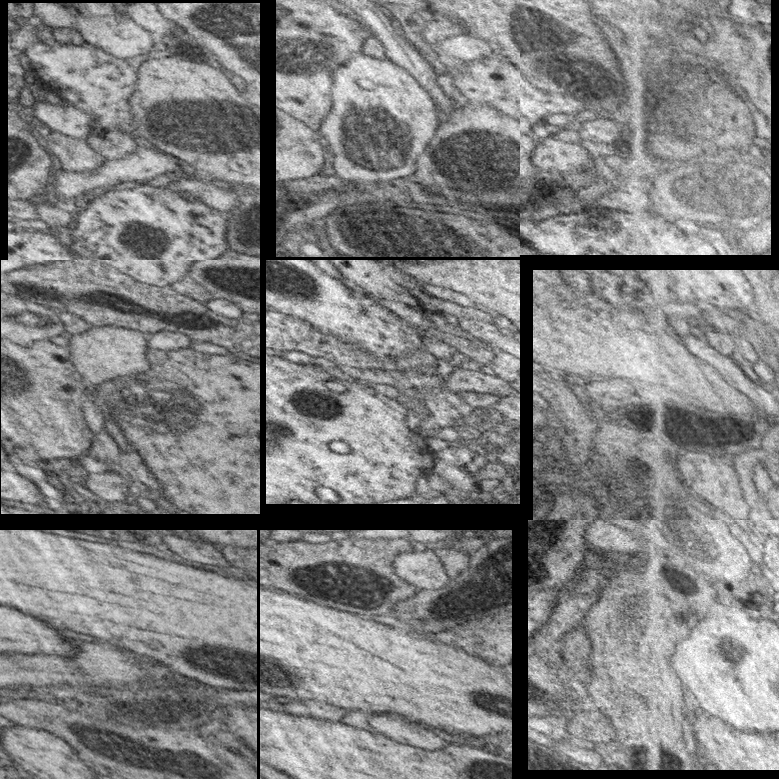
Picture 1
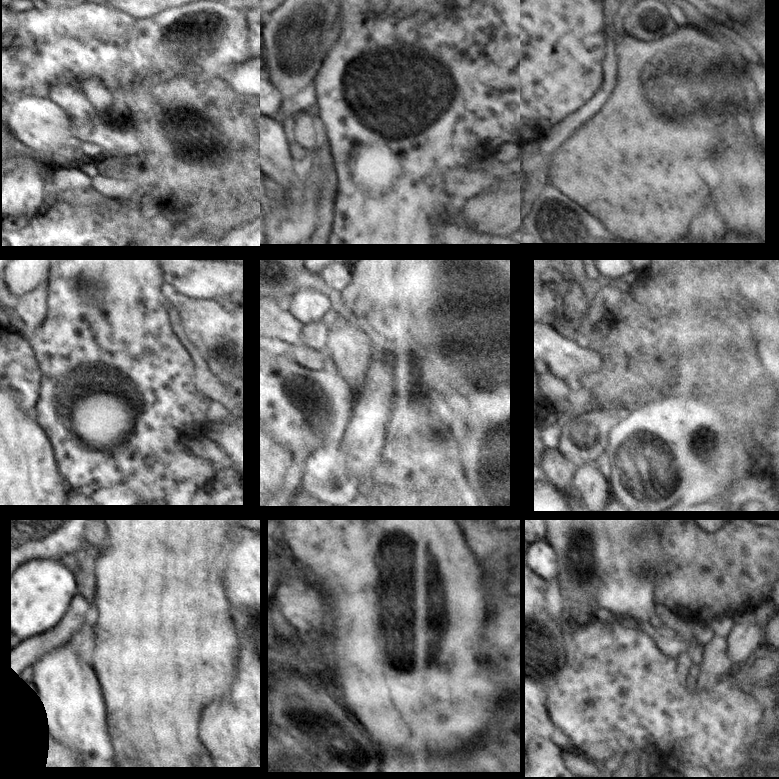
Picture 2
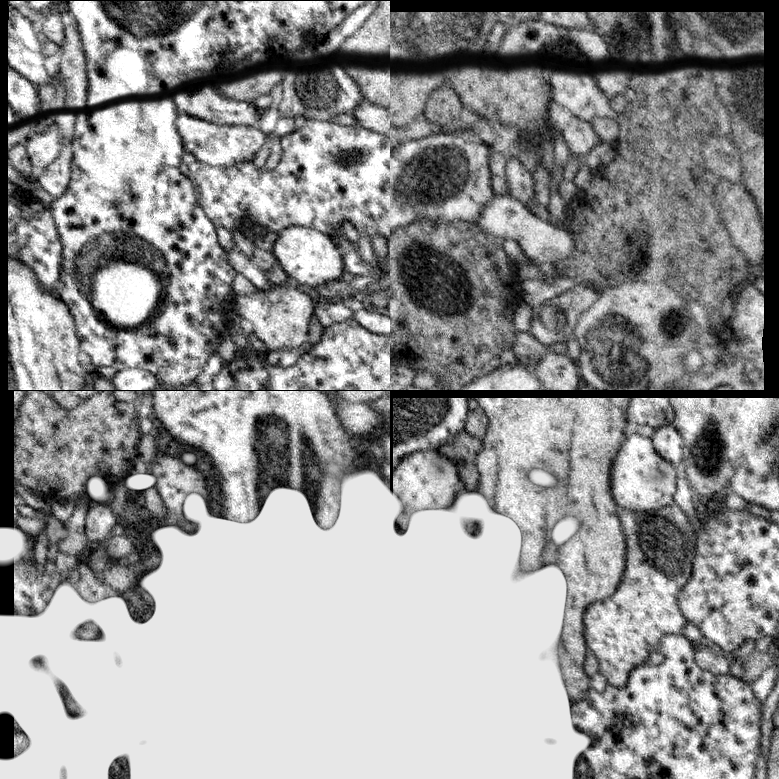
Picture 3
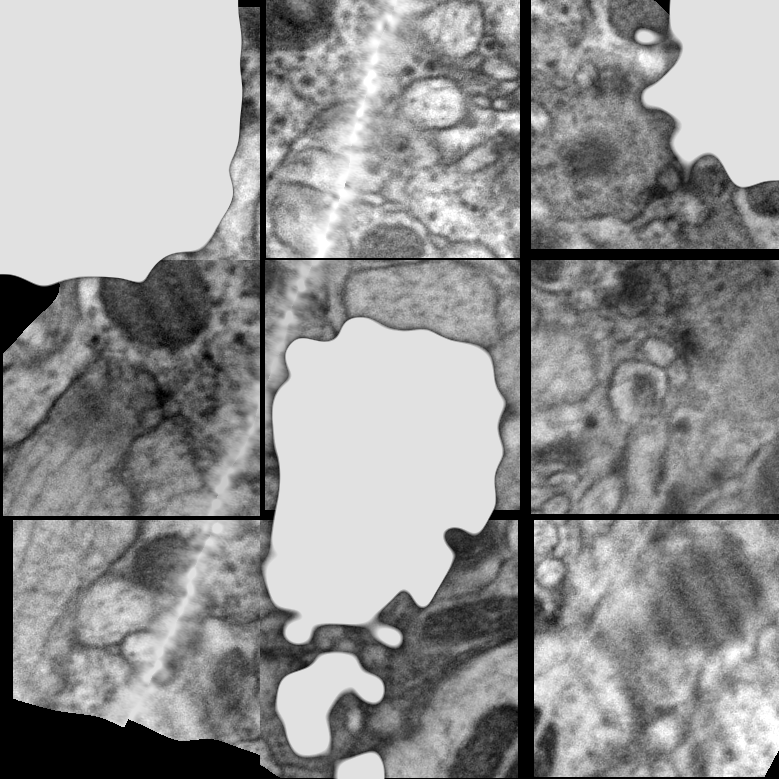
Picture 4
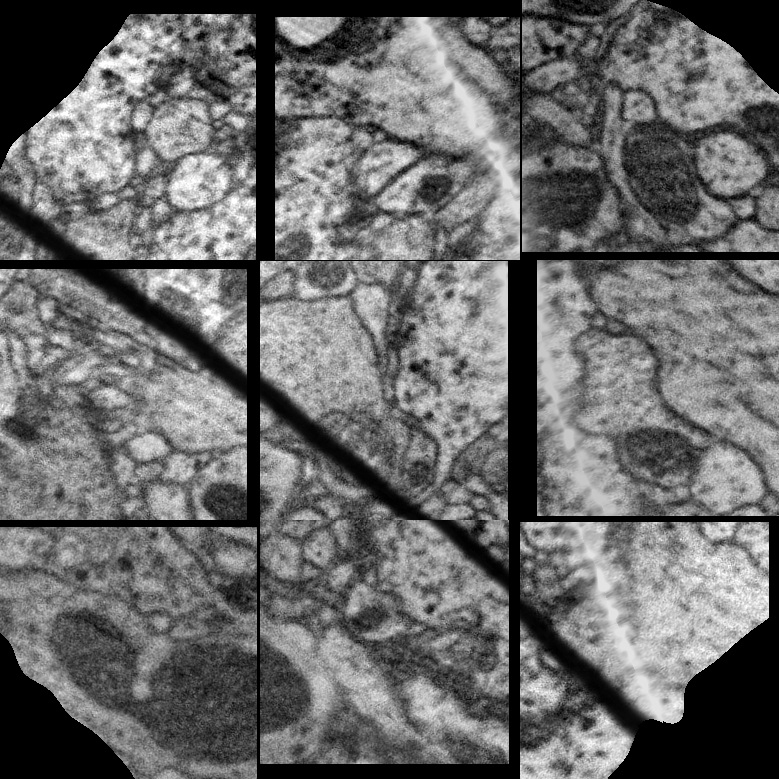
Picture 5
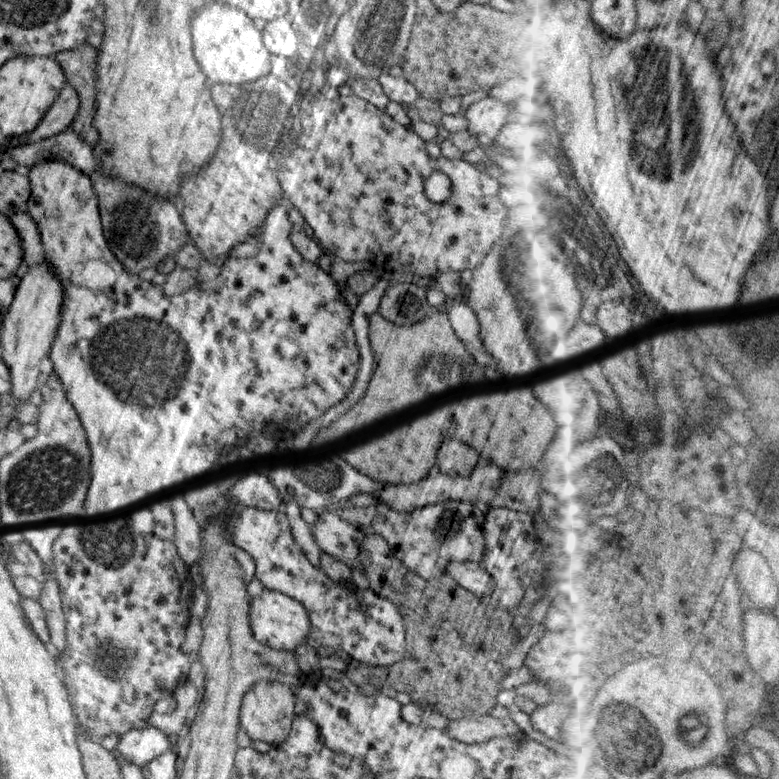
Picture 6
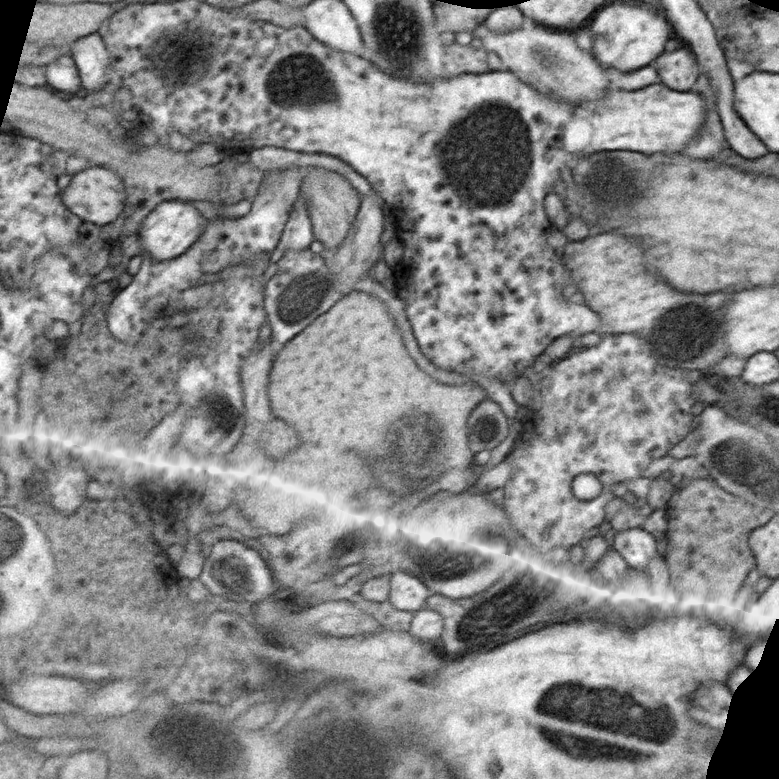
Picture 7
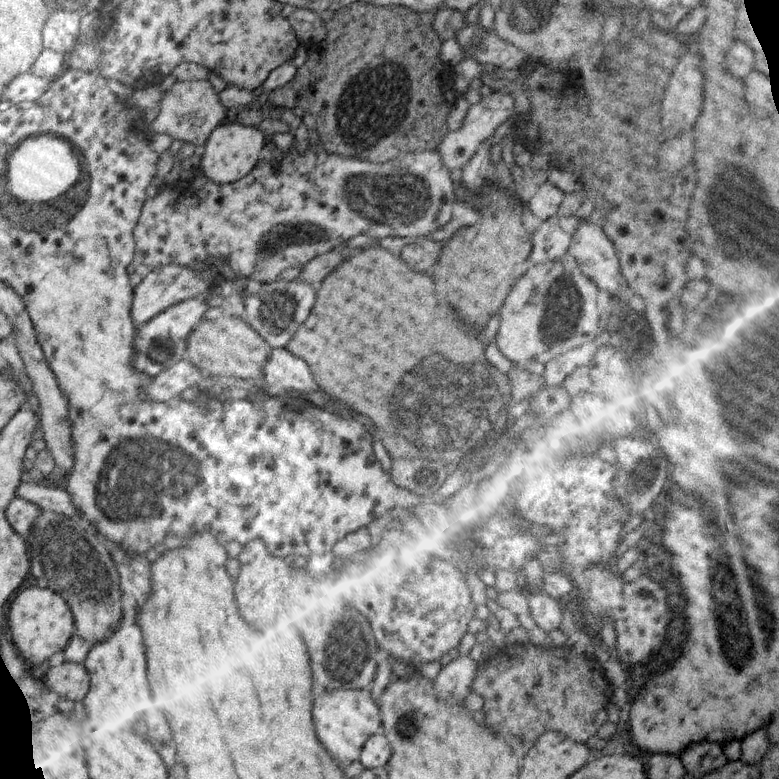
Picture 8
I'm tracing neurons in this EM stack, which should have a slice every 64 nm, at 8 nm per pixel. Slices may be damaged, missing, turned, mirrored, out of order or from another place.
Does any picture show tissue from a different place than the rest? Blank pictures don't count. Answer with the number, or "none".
1

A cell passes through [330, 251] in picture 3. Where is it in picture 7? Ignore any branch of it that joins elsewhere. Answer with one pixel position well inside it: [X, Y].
[172, 225]

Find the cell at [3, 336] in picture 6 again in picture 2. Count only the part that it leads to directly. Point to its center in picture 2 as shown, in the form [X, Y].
[303, 28]

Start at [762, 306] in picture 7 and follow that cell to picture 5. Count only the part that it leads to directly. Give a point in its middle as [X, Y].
[726, 478]

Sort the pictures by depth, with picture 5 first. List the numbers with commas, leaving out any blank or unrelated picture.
5, 8, 3, 2, 4, 7, 6

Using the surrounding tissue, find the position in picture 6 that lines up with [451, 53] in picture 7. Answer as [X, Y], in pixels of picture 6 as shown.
[50, 421]

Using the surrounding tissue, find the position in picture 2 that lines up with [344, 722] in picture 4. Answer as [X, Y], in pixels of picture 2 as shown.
[775, 584]

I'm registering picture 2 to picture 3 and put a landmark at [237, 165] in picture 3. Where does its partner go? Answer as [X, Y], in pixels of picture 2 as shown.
[214, 297]

